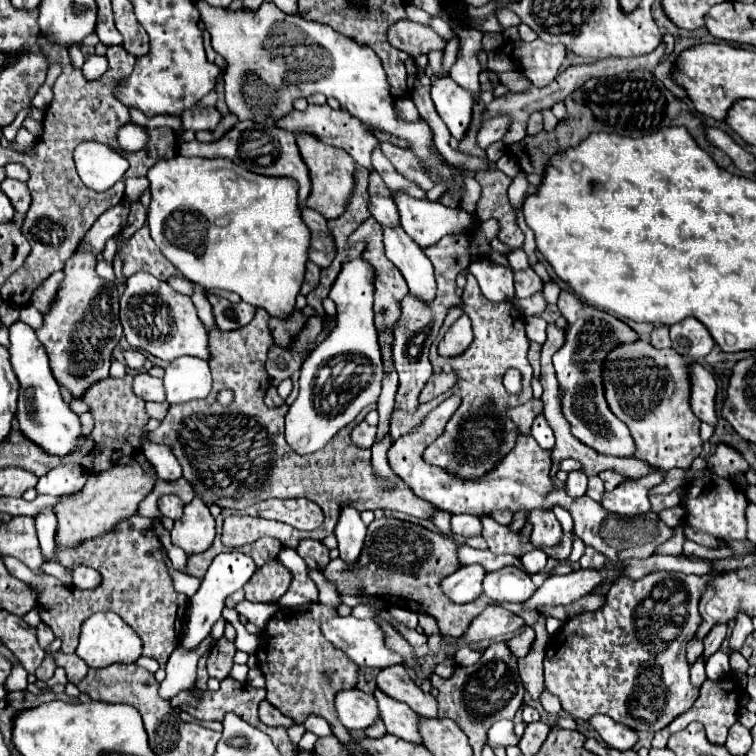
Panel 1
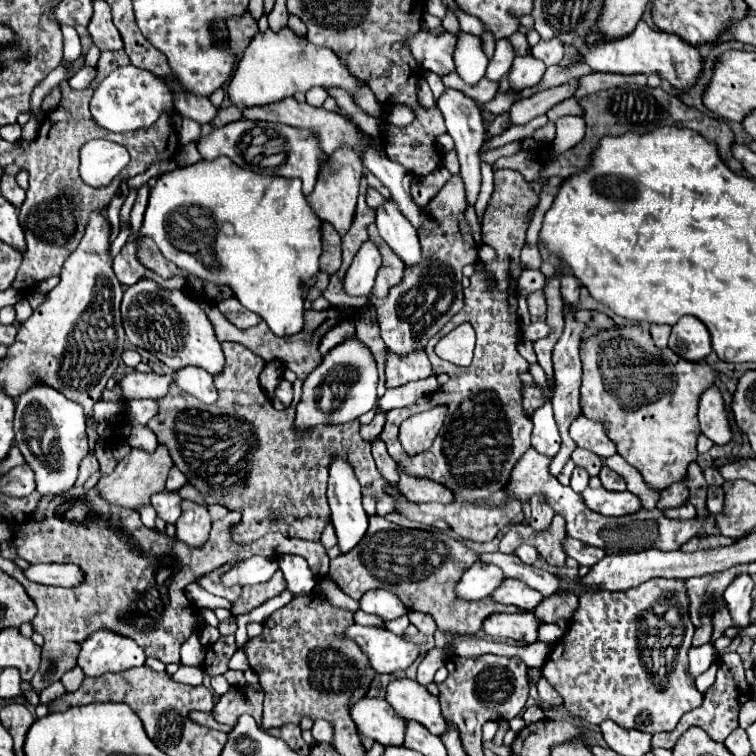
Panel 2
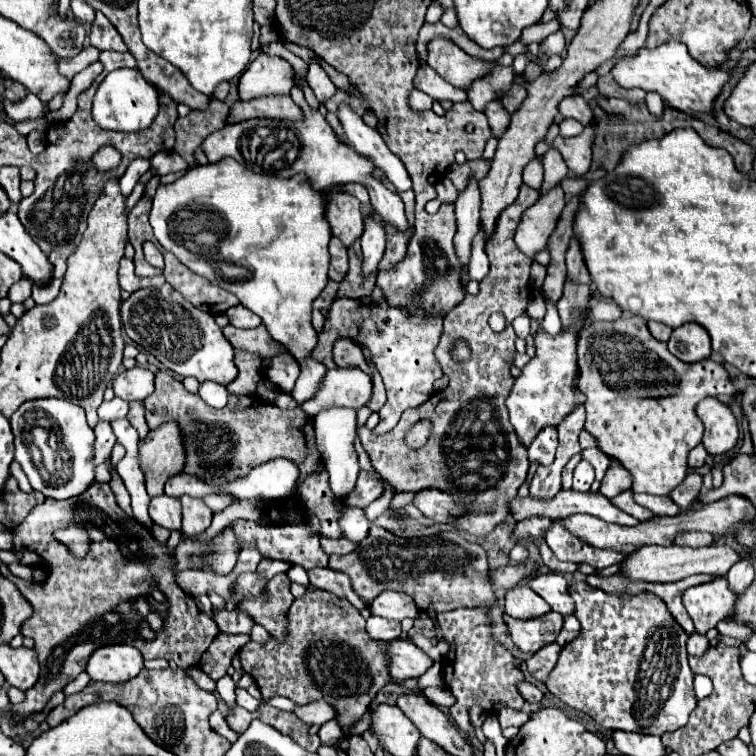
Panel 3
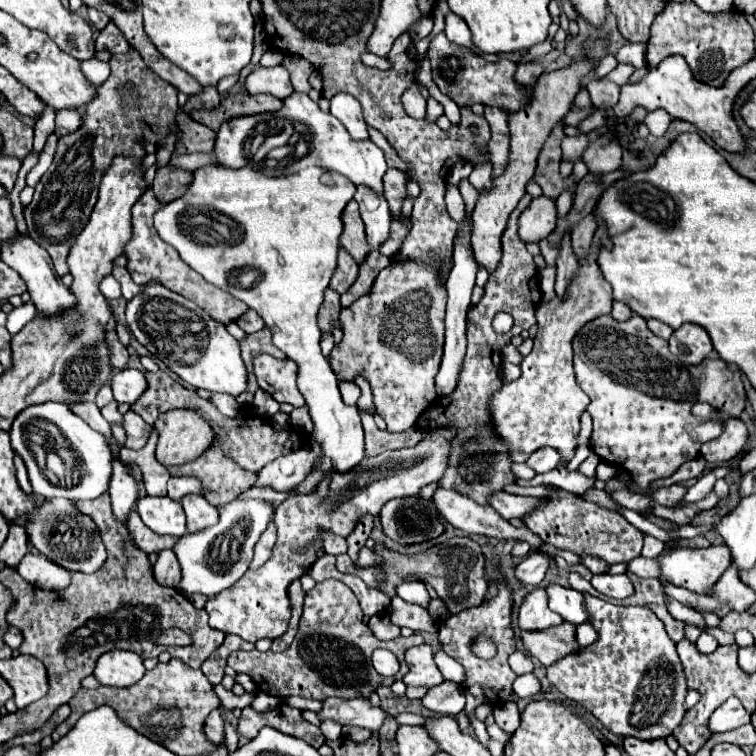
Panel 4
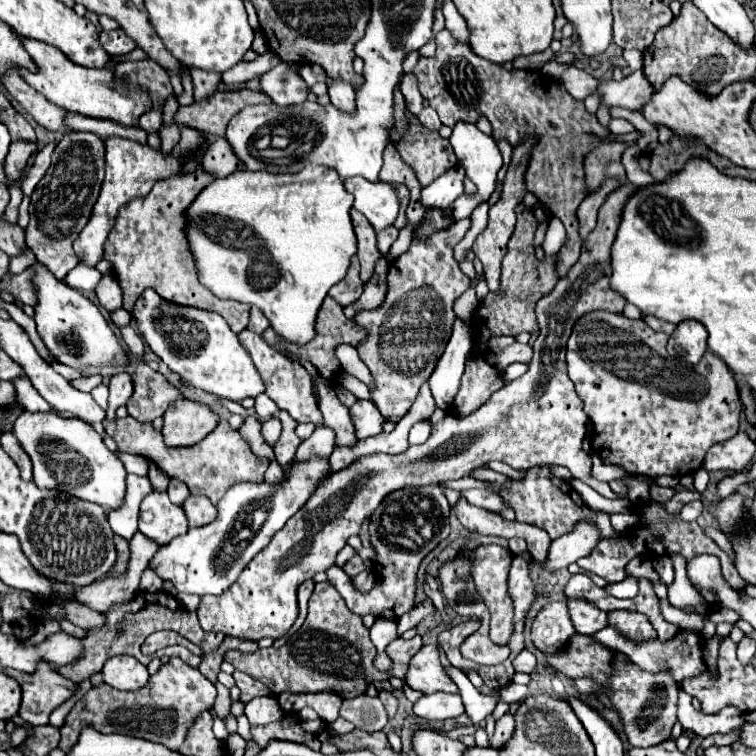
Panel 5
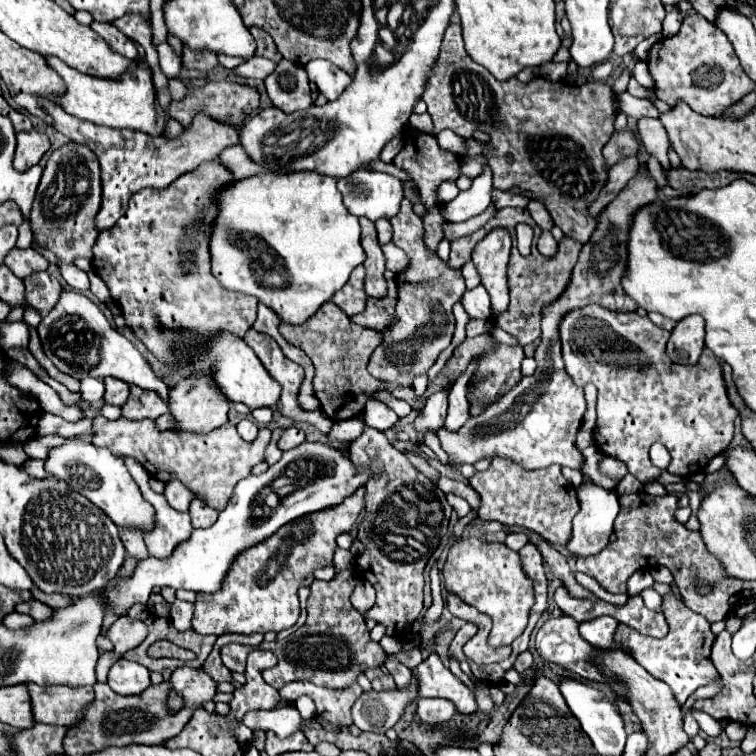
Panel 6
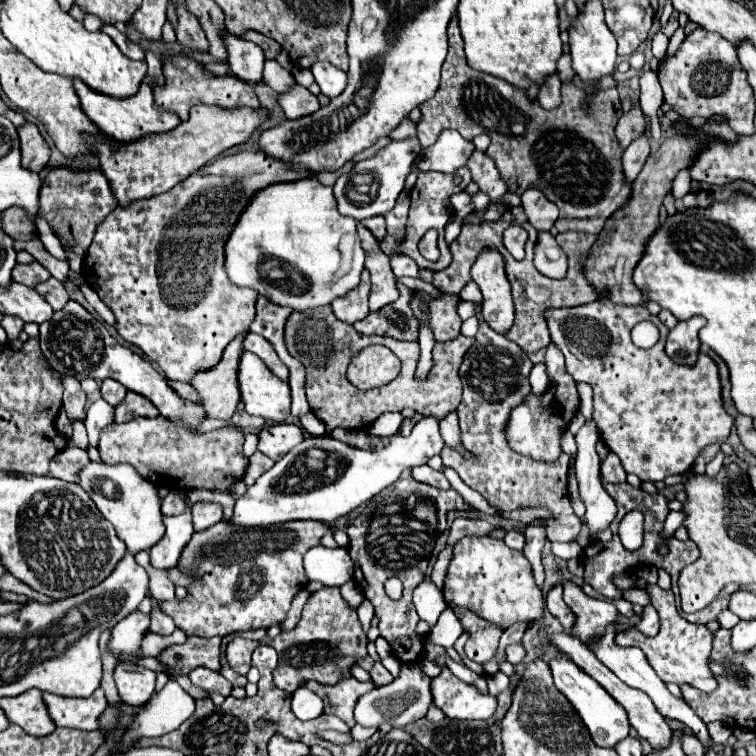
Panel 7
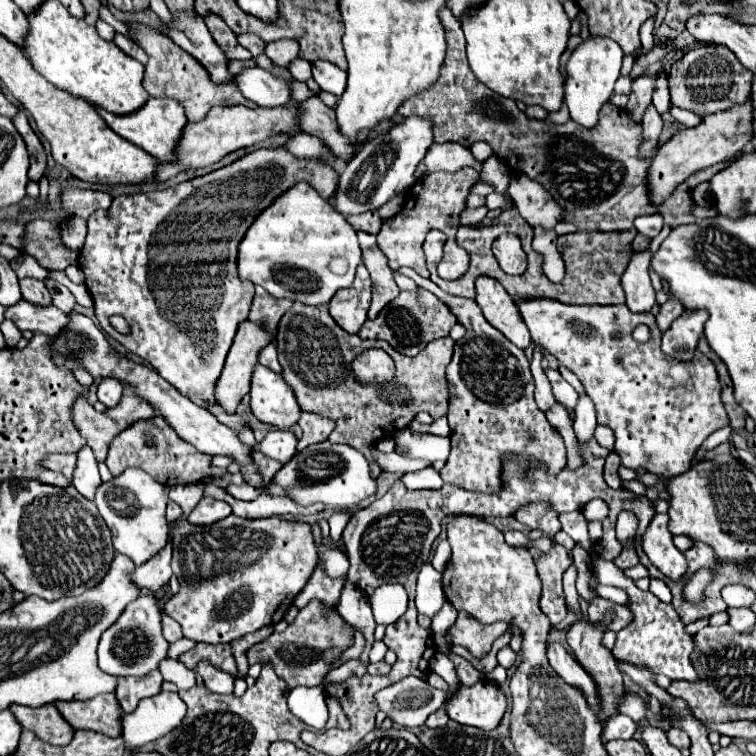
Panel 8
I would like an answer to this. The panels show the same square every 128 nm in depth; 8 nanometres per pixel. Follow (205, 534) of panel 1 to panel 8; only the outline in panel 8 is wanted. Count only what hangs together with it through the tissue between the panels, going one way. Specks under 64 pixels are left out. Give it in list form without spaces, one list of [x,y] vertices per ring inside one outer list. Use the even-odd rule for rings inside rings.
[[[202,498],[196,508],[192,510],[192,514],[188,516],[188,522],[190,524],[196,524],[196,526],[206,526],[206,524],[214,524],[226,516],[230,516],[230,506],[222,500],[216,500],[216,498]]]

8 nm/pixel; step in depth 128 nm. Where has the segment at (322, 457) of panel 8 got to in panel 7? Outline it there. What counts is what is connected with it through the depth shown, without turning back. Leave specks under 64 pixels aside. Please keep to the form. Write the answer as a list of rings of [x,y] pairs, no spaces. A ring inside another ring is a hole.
[[[422,416],[412,428],[408,438],[392,436],[390,444],[382,450],[358,450],[330,436],[308,436],[302,444],[292,448],[280,458],[268,472],[264,472],[246,492],[236,498],[234,514],[228,520],[238,528],[256,528],[284,524],[290,520],[324,520],[334,522],[350,514],[360,504],[372,500],[388,484],[396,482],[404,468],[426,464],[444,448],[444,440],[438,432],[436,416]],[[320,448],[326,452],[326,460],[314,460],[306,456],[306,450]]]

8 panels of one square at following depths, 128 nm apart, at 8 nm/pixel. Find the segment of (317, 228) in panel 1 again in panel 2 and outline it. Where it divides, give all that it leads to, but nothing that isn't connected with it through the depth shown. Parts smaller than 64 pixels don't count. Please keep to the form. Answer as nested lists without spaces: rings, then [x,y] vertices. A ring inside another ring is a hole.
[[[322,222],[322,256],[320,256],[320,270],[334,274],[340,268],[340,234],[334,230],[332,224]]]

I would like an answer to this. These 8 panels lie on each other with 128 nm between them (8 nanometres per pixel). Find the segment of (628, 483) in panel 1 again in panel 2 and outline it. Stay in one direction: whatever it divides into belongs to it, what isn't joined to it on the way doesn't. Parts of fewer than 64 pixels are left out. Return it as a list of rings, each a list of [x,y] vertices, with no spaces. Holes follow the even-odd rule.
[[[628,490],[624,492],[582,492],[582,498],[586,500],[586,506],[590,506],[594,512],[600,512],[604,516],[626,516],[634,514],[642,508],[640,498]]]

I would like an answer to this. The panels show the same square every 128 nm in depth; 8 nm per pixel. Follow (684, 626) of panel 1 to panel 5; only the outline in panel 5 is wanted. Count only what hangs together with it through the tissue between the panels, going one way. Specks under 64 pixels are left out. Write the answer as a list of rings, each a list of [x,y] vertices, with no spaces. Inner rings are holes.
[[[612,610],[612,612],[608,612],[608,626],[616,628],[624,638],[628,638],[636,644],[650,642],[650,640],[658,638],[658,634],[652,628],[652,624],[648,622],[648,618],[642,616],[640,612]],[[614,652],[612,674],[608,678],[608,684],[598,684],[594,678],[576,678],[572,682],[580,690],[580,694],[586,694],[586,688],[602,690],[602,694],[608,700],[608,706],[612,706],[620,714],[630,746],[648,748],[648,746],[660,744],[662,740],[670,736],[670,730],[676,722],[678,692],[680,692],[670,670],[664,668],[660,672],[648,672],[640,668],[638,664],[634,664],[624,652]]]

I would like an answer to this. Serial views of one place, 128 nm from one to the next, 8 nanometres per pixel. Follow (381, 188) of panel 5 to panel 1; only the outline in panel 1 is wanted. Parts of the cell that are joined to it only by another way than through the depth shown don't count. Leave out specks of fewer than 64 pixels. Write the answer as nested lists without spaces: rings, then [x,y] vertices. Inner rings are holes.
[[[362,258],[346,262],[328,292],[328,298],[336,304],[336,326],[302,362],[300,394],[286,414],[286,442],[298,454],[324,448],[338,430],[380,396],[382,358],[372,316],[372,292],[374,270]]]

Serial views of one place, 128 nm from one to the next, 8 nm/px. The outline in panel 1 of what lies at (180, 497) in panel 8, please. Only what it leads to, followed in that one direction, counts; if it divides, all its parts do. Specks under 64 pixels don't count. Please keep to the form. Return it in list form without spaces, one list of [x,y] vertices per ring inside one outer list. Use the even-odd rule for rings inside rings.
[[[174,494],[160,496],[160,500],[158,500],[158,510],[162,512],[162,516],[168,516],[172,520],[178,520],[182,516],[182,508],[184,508],[182,500]]]

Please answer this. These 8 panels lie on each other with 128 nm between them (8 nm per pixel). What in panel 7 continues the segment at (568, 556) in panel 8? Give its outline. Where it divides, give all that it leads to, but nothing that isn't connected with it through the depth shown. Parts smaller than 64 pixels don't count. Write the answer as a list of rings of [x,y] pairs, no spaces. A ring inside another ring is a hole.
[[[562,584],[554,586],[548,596],[546,596],[546,604],[548,604],[548,610],[562,622],[564,626],[564,632],[570,632],[576,624],[576,614],[566,606],[566,602],[563,600],[563,587]]]

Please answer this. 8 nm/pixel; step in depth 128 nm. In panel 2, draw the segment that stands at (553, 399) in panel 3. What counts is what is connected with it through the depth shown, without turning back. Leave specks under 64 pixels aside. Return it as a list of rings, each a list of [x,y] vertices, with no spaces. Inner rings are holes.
[[[524,384],[522,396],[524,396],[524,414],[528,414],[528,416],[532,416],[532,412],[536,408],[540,408],[544,402],[544,392],[538,386],[526,386]]]

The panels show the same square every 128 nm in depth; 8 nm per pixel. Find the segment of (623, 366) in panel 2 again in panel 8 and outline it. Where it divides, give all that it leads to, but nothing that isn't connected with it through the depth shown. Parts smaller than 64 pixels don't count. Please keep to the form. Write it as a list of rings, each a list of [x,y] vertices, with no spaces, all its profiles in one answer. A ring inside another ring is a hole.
[[[520,300],[518,310],[532,334],[532,340],[544,346],[560,364],[578,376],[584,384],[586,394],[592,398],[598,414],[598,424],[608,426],[614,436],[614,452],[620,456],[622,466],[638,470],[646,468],[648,472],[664,478],[678,476],[690,468],[690,460],[696,448],[716,430],[730,424],[730,418],[720,400],[720,382],[714,364],[696,350],[694,360],[678,362],[674,360],[674,378],[672,378],[672,358],[668,358],[662,348],[662,332],[656,324],[652,312],[632,312],[626,304],[614,306],[570,306],[554,300]],[[640,324],[648,324],[652,330],[650,342],[640,346],[632,338],[632,330]]]

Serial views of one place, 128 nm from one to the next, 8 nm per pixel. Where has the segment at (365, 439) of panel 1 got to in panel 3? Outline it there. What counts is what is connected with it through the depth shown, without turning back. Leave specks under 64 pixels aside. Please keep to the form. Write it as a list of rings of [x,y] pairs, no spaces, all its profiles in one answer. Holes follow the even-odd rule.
[[[374,288],[374,292],[366,298],[356,300],[336,300],[328,316],[324,320],[324,328],[318,332],[318,344],[312,350],[314,360],[322,362],[326,368],[334,368],[332,360],[332,342],[338,336],[348,336],[358,344],[370,348],[376,368],[384,380],[386,394],[392,394],[386,404],[380,408],[380,422],[372,430],[374,434],[386,434],[400,420],[400,414],[406,408],[418,406],[432,396],[432,384],[442,376],[440,364],[434,358],[434,348],[442,334],[442,320],[422,320],[422,316],[406,316],[406,312],[398,312],[398,308],[388,308],[386,300],[382,300],[382,292]],[[228,324],[222,328],[222,334],[236,350],[254,352],[262,360],[278,356],[278,354],[290,354],[282,344],[278,344],[268,334],[268,330],[262,324],[258,328],[250,328],[250,330],[240,330],[240,328],[234,328],[232,324]]]

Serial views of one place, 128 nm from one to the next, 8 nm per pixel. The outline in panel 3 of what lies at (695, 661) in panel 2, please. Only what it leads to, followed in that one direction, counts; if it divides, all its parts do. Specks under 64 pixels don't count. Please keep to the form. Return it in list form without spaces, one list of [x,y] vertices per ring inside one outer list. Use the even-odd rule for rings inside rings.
[[[696,632],[690,636],[690,640],[688,640],[688,654],[690,656],[704,656],[706,652],[708,652],[708,648],[710,648],[710,642],[708,642],[708,638],[704,638],[704,636],[698,636]]]

